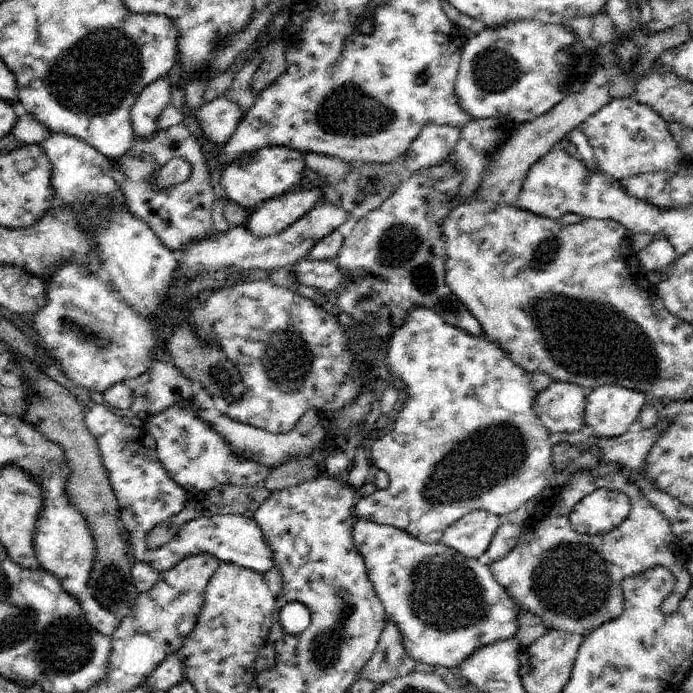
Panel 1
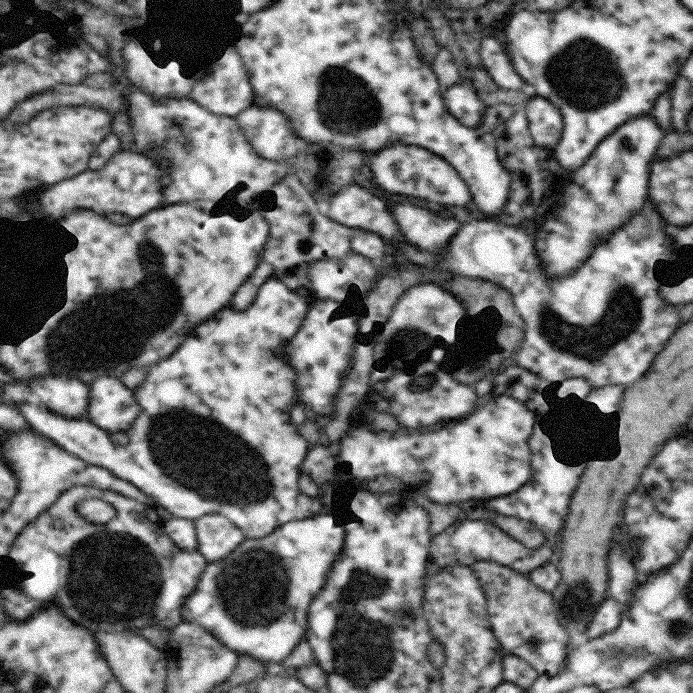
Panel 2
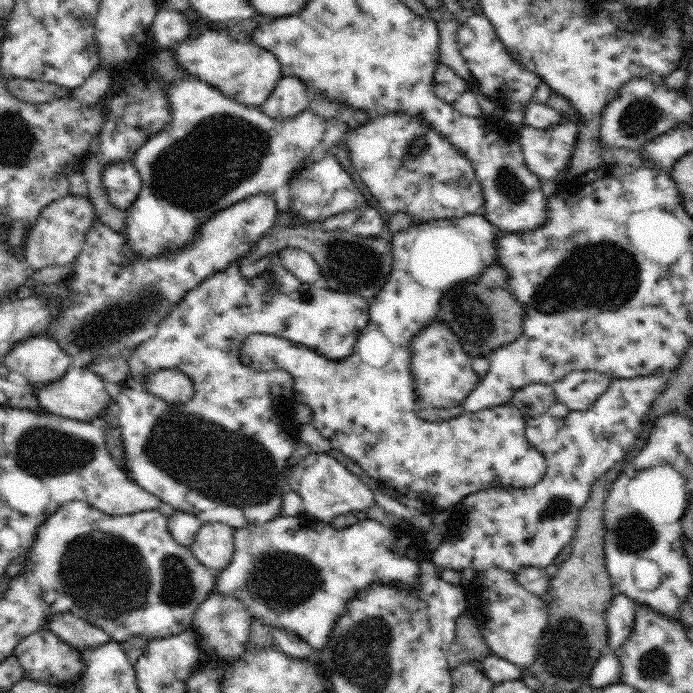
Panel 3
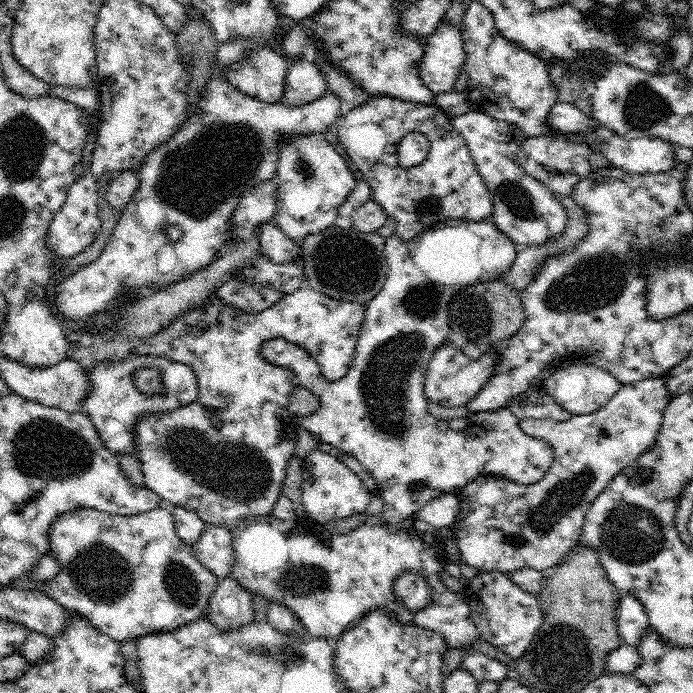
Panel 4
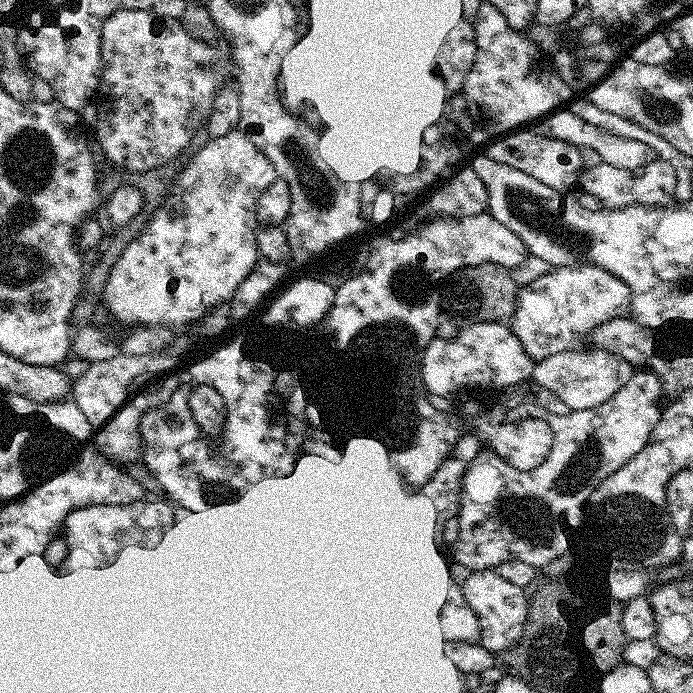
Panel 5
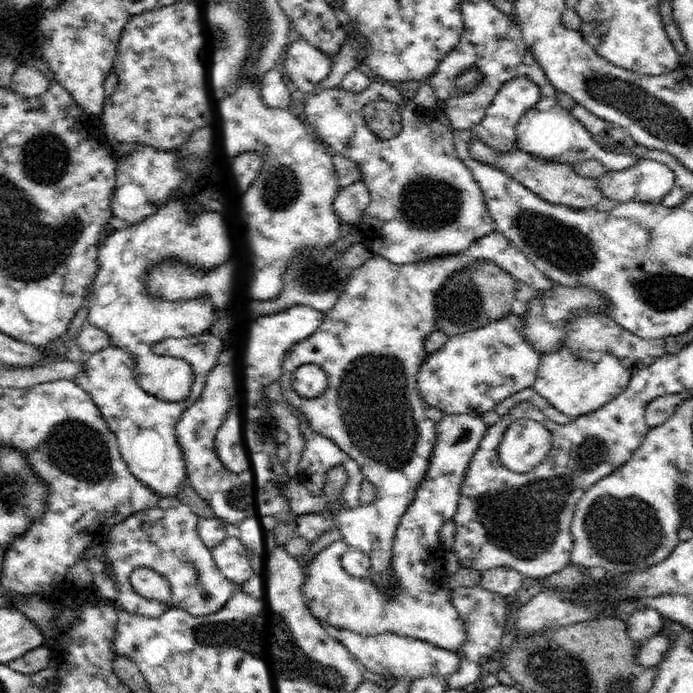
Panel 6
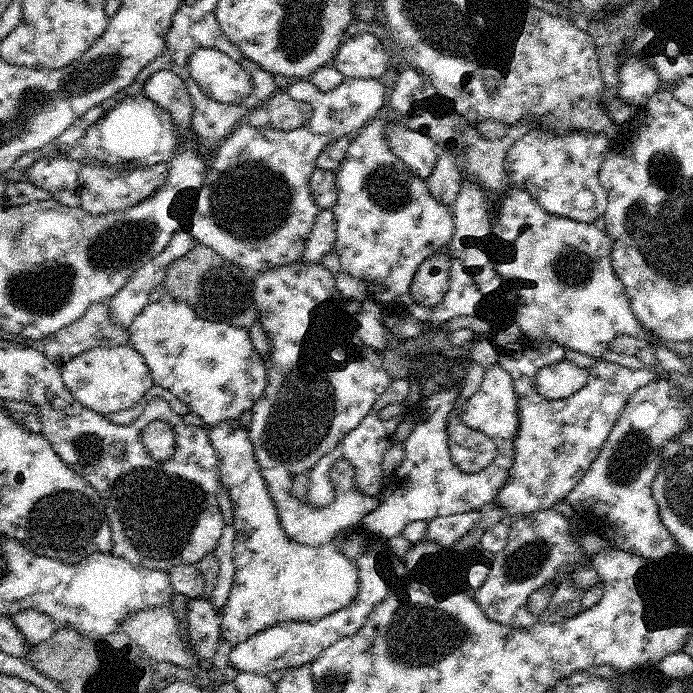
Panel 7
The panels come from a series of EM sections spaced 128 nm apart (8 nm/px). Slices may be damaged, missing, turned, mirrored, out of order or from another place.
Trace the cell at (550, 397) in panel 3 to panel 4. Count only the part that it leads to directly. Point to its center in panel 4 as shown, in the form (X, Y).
(536, 403)

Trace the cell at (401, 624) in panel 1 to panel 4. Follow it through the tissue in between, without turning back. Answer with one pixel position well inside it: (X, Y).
(330, 587)

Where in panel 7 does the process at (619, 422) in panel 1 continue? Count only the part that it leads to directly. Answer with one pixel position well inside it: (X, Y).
(686, 188)

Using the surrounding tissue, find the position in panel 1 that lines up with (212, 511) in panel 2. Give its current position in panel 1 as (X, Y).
(480, 511)

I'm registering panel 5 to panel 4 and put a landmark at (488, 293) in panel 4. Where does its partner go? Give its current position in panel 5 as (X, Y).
(479, 281)

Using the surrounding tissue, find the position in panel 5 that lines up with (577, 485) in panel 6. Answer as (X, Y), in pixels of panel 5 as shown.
(581, 479)

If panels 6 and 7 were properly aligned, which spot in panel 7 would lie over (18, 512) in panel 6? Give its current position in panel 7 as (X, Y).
(692, 515)

